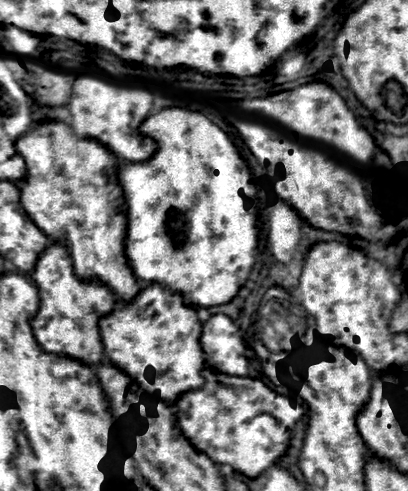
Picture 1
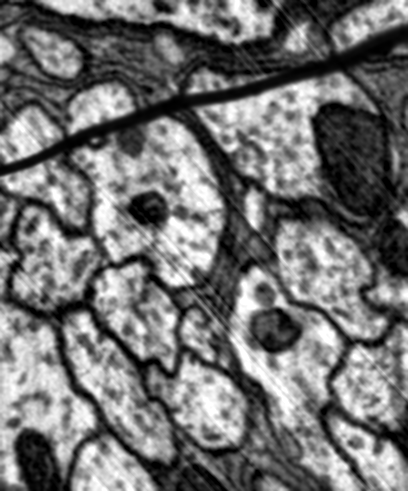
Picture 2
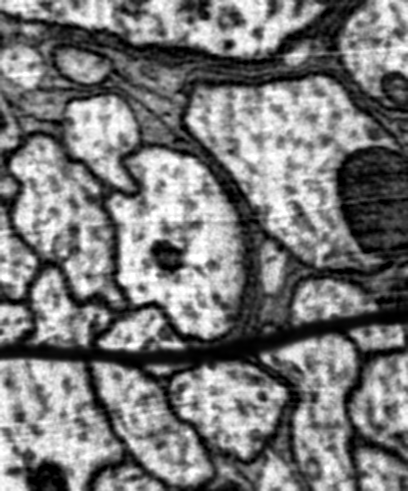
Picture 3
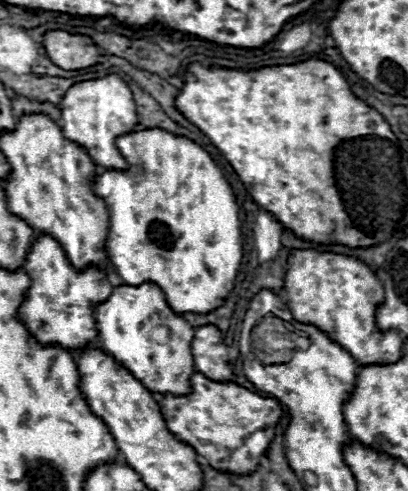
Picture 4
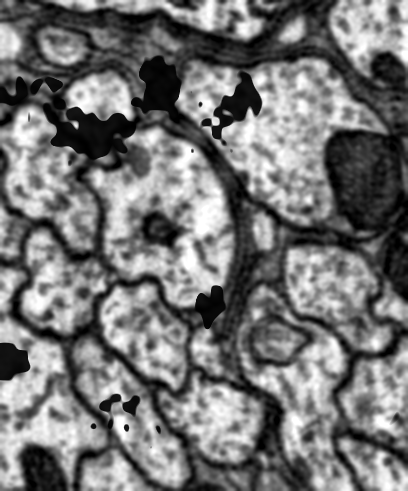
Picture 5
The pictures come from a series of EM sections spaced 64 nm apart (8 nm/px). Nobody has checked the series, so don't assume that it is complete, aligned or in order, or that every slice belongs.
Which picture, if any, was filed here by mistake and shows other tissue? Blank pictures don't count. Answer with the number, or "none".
none

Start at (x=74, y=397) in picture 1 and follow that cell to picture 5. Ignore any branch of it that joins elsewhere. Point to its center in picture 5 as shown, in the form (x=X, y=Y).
(x=9, y=393)

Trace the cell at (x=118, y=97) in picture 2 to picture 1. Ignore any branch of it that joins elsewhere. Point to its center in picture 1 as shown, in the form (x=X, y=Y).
(x=109, y=104)

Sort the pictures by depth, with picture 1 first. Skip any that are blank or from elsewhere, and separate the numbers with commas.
1, 3, 4, 5, 2

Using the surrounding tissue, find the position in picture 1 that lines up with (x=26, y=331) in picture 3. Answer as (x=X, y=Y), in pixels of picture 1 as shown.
(x=28, y=298)

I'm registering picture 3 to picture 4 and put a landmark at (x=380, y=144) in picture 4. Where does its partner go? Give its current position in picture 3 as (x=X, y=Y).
(x=380, y=153)

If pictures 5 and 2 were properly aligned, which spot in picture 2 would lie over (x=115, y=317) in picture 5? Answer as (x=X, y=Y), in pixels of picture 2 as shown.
(x=109, y=301)

